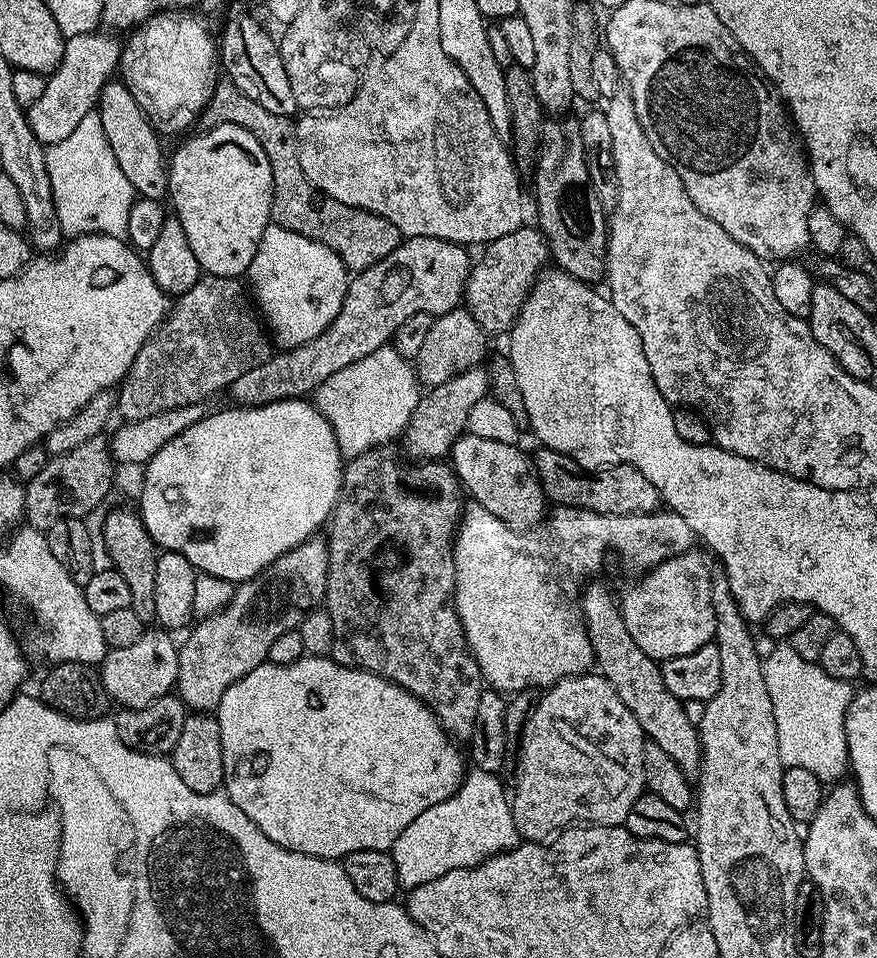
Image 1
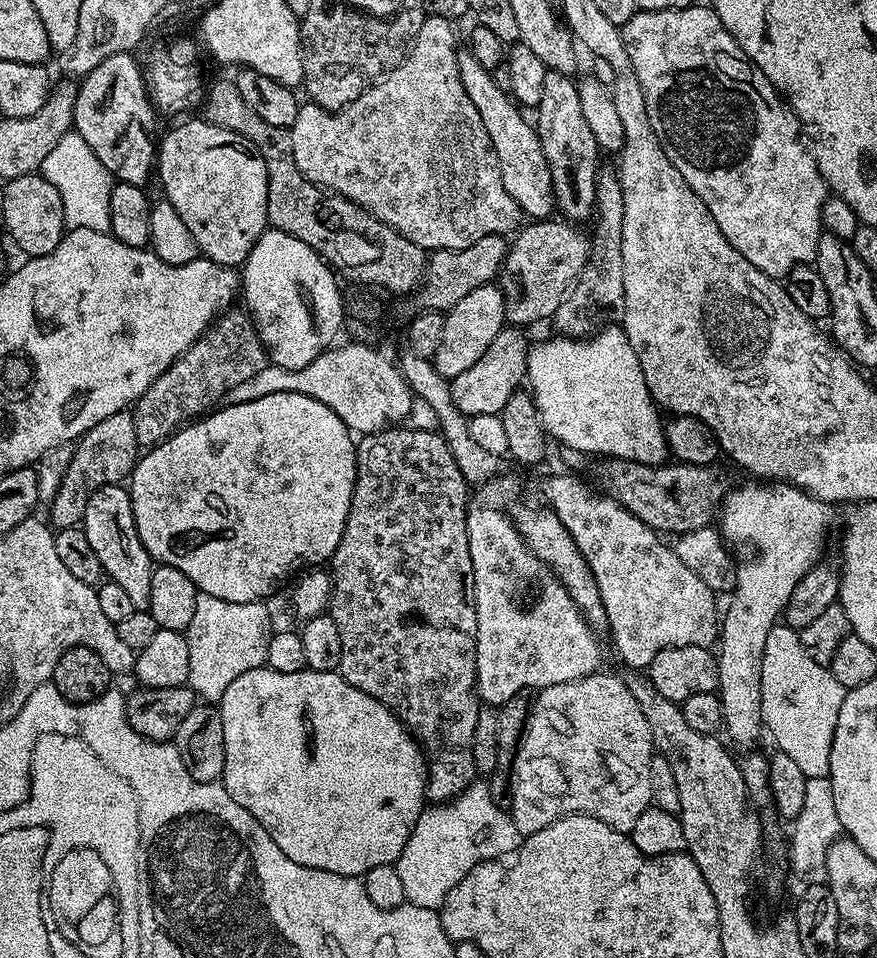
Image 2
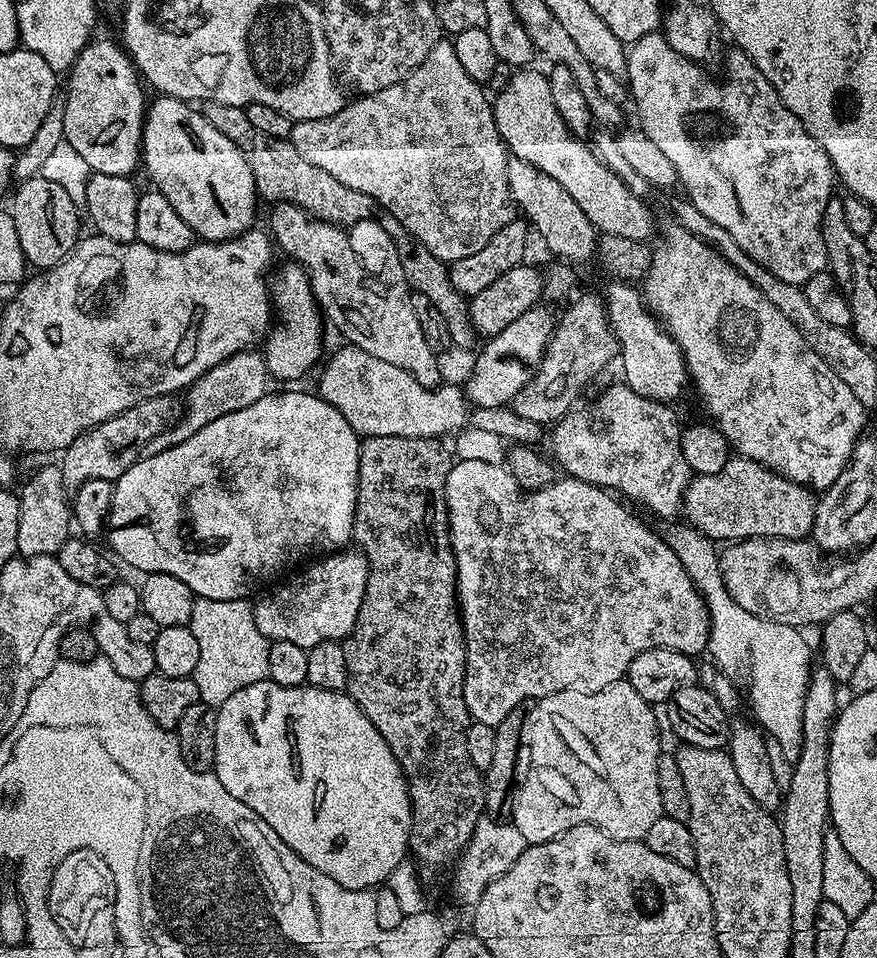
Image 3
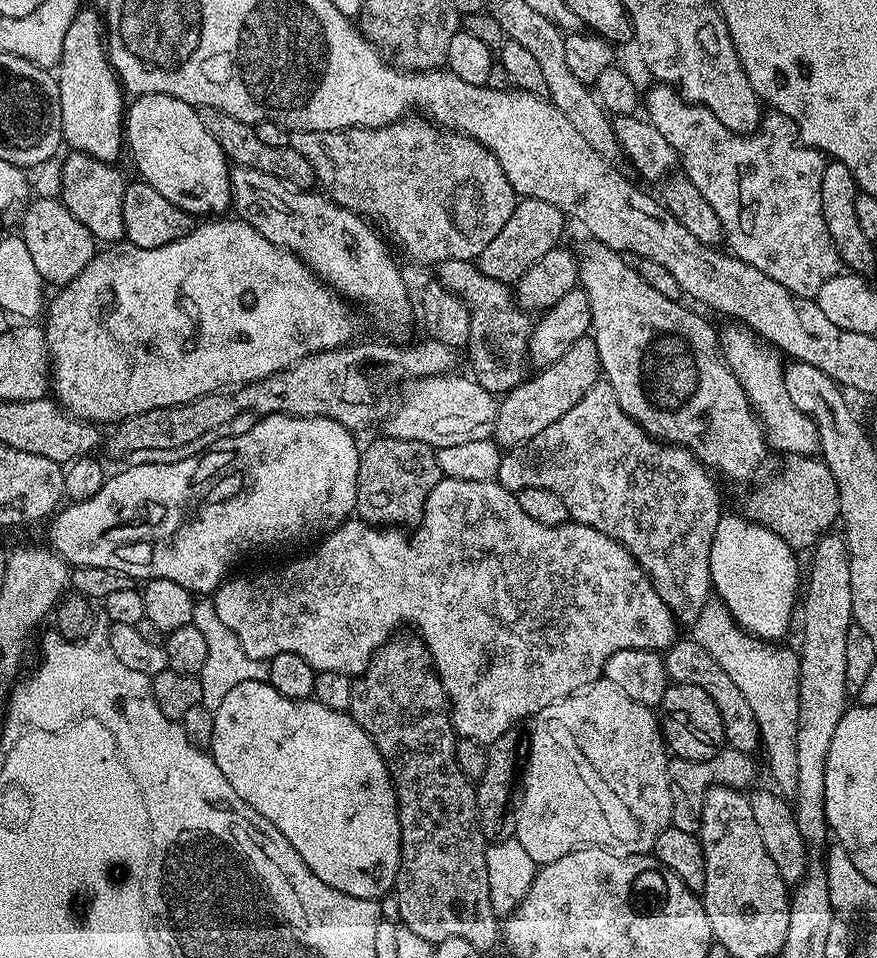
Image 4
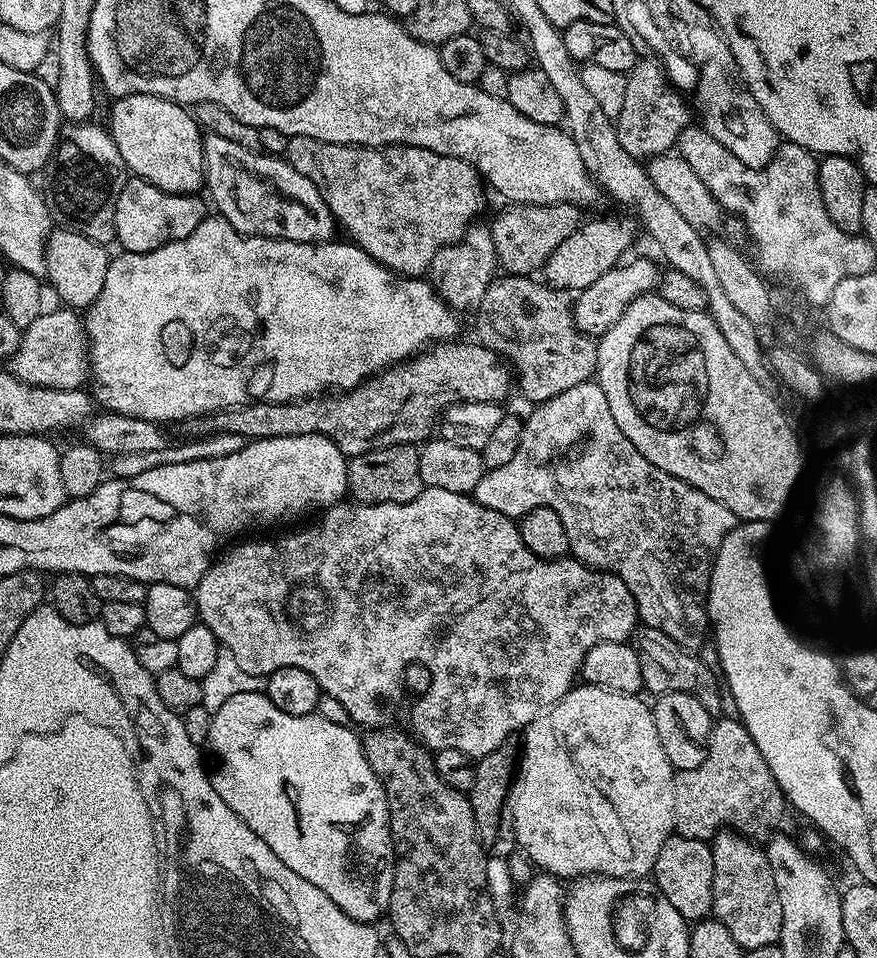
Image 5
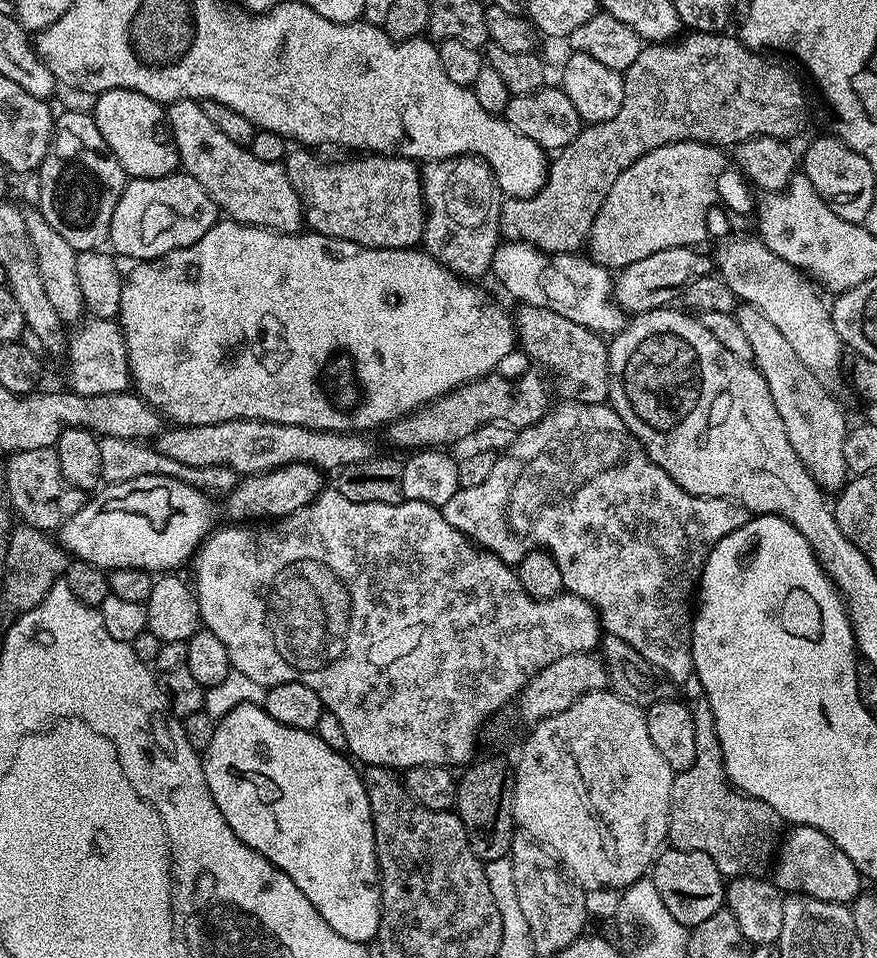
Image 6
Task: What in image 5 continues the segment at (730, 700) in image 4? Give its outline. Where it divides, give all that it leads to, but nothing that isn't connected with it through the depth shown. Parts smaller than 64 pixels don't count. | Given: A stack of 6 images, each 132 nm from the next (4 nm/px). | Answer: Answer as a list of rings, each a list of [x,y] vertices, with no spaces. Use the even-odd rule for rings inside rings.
[[[645,627],[639,629],[638,635],[634,640],[634,647],[638,656],[638,662],[642,666],[642,682],[644,683],[643,691],[645,693],[653,692],[653,697],[659,698],[666,692],[688,692],[691,696],[697,696],[702,702],[702,706],[706,706],[708,712],[713,714],[719,713],[720,692],[722,696],[722,688],[718,683],[717,673],[713,671],[713,669],[712,673],[711,670],[708,669],[698,657],[696,657],[699,655],[693,654],[687,648],[678,646],[670,638],[666,638],[666,634],[662,634],[653,628]]]

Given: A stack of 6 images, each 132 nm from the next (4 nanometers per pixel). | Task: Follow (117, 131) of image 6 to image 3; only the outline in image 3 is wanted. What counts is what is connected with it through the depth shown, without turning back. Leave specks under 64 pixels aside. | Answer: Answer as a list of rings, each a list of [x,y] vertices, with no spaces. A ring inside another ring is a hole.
[[[163,94],[147,105],[144,118],[144,142],[142,145],[142,168],[148,171],[152,179],[151,187],[170,201],[170,206],[182,214],[186,226],[190,226],[193,237],[204,242],[235,240],[253,227],[252,219],[256,216],[256,183],[254,174],[238,146],[206,122],[203,111],[196,112],[187,100],[178,100],[174,96]]]

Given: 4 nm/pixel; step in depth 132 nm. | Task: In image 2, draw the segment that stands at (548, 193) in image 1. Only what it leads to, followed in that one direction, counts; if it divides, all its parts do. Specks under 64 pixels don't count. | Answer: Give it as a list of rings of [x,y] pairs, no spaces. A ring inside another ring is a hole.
[[[549,70],[546,78],[542,78],[542,98],[534,109],[534,127],[542,142],[542,154],[546,154],[546,166],[550,166],[555,211],[568,222],[587,216],[589,219],[596,206],[598,149],[590,125],[582,118],[582,102],[578,102],[576,80],[572,76]]]

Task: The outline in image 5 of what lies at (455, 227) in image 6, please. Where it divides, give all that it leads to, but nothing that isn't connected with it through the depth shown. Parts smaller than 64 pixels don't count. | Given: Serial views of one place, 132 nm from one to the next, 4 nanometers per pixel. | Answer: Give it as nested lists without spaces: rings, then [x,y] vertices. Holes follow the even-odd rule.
[[[480,222],[473,223],[462,239],[454,244],[445,244],[438,249],[428,268],[427,275],[438,295],[446,301],[448,307],[457,314],[475,313],[480,307],[488,287],[492,285],[498,272],[498,261],[491,231]]]

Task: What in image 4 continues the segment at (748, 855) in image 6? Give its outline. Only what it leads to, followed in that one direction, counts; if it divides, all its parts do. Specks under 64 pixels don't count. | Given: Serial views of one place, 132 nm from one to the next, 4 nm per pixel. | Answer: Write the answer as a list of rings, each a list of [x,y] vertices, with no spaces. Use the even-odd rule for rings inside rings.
[[[727,746],[720,749],[717,756],[709,760],[681,760],[669,759],[668,777],[670,778],[670,798],[672,799],[671,827],[686,830],[693,834],[700,831],[702,818],[702,802],[704,793],[713,786],[731,786],[737,790],[743,789],[743,784],[748,784],[756,776],[756,764],[751,755],[739,752]]]

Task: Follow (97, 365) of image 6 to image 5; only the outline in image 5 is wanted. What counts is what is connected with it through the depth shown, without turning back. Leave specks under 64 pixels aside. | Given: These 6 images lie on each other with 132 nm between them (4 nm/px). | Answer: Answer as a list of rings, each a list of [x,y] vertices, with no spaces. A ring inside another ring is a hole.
[[[56,306],[53,312],[44,310],[20,333],[20,349],[12,355],[10,371],[22,382],[53,388],[74,390],[90,376],[88,367],[88,334],[79,311],[67,306]]]

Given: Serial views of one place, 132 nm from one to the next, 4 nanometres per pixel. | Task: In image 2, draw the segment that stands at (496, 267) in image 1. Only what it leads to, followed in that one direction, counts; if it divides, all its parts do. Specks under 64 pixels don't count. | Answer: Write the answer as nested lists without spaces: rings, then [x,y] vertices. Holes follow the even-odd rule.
[[[560,218],[528,222],[515,233],[500,267],[498,286],[504,295],[504,318],[509,325],[525,326],[539,320],[551,321],[558,306],[571,293],[572,285],[588,261],[589,237],[575,232],[571,223]]]

